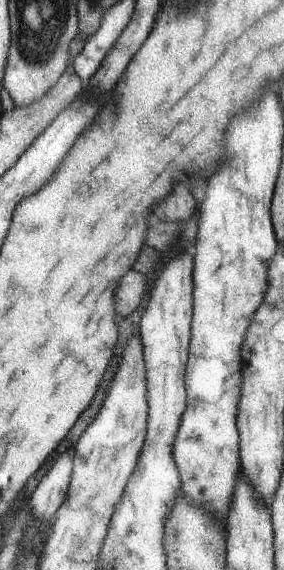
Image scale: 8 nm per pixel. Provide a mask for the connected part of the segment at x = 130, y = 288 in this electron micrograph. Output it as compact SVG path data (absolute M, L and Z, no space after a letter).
M134 270L122 276L118 288L114 290L114 304L116 304L118 314L126 316L138 308L146 292L147 282L146 275L134 272Z

